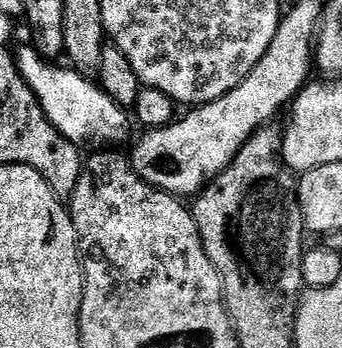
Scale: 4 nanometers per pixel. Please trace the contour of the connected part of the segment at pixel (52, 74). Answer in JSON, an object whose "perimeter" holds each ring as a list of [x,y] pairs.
{"perimeter":[[[30,46],[18,50],[16,59],[26,84],[36,94],[45,116],[69,141],[80,148],[90,146],[92,150],[106,150],[118,146],[127,138],[131,124],[127,111],[119,107],[97,83],[72,68],[64,70],[56,67],[56,64],[42,59],[39,52]]]}

